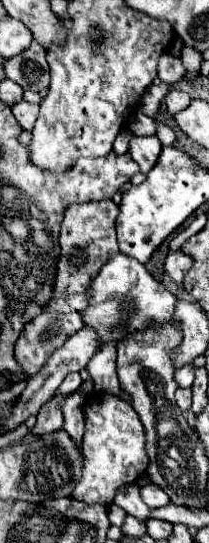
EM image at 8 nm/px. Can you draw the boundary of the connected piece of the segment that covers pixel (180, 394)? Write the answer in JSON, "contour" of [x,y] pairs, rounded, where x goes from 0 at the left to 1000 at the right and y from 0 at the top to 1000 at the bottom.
{"contour":[[[852,715],[842,718],[842,744],[861,748],[861,755],[880,759],[880,755],[900,755],[909,751],[909,744],[919,744],[919,718],[871,718],[871,715]]]}

